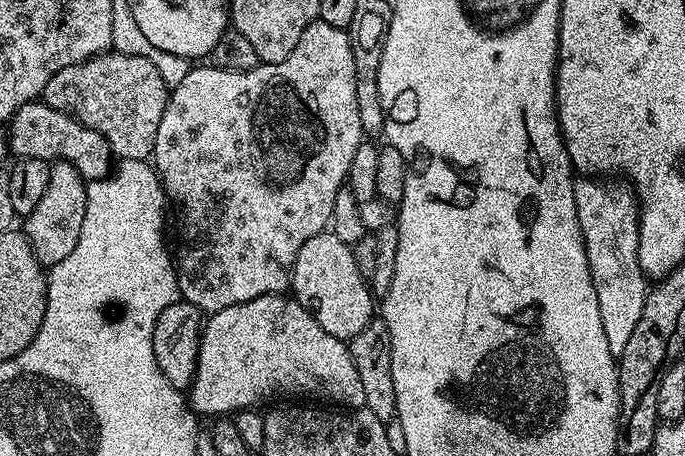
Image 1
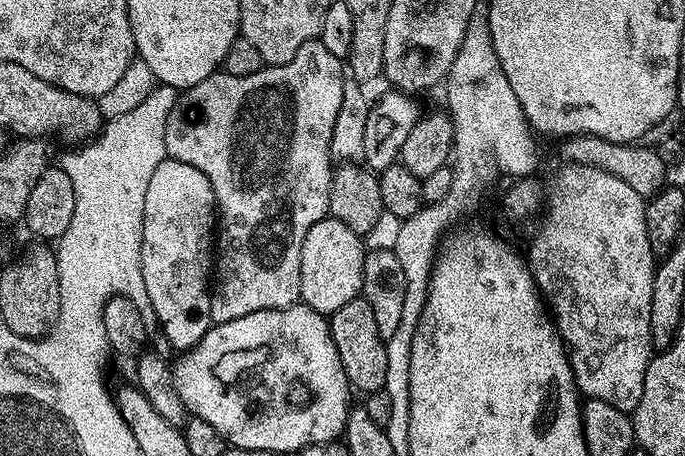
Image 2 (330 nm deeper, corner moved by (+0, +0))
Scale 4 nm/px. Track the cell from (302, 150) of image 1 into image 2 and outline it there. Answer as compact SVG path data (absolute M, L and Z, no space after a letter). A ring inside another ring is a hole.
M317 38L306 42L306 46L302 46L302 50L298 50L298 54L294 54L294 58L290 58L288 64L274 64L265 66L262 70L258 70L258 74L246 74L245 76L235 76L223 70L217 70L211 76L207 76L202 82L198 82L192 88L185 88L179 93L174 110L170 110L170 118L166 122L166 153L171 159L178 162L186 162L186 166L190 166L194 170L198 170L201 176L208 180L208 184L214 190L214 198L216 199L216 207L218 209L218 237L220 236L220 257L214 260L214 287L211 289L208 298L208 314L212 324L221 324L222 322L234 322L234 318L242 318L242 314L254 314L254 310L278 310L279 308L289 308L291 304L300 300L300 259L302 258L302 238L306 238L306 234L310 231L310 226L314 226L314 222L323 220L329 215L328 199L330 198L330 182L332 181L332 173L334 171L334 161L332 159L332 151L330 150L330 134L334 134L334 118L338 118L338 106L342 106L342 90L346 79L345 61L334 58L334 54L330 54L330 50L326 50L326 46L322 46L322 42Z

